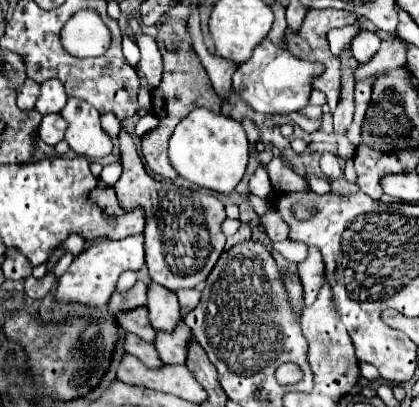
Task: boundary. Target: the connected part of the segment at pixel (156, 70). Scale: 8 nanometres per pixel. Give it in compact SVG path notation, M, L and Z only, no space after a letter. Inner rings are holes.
M132 34L132 40L140 48L140 62L138 62L138 78L140 78L140 92L138 102L146 110L150 110L150 88L152 82L162 78L162 54L158 42L148 34Z

